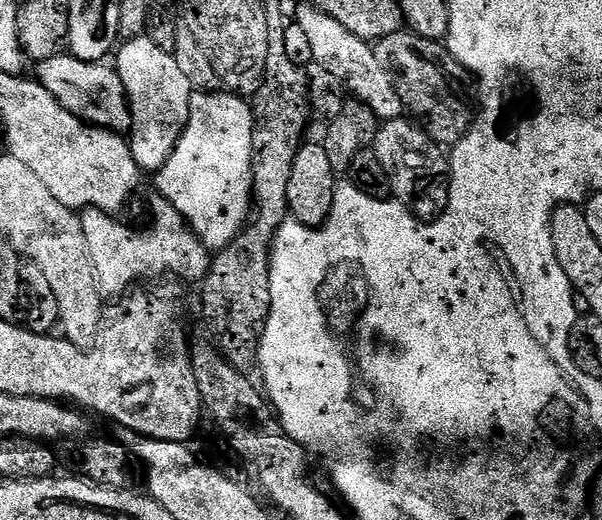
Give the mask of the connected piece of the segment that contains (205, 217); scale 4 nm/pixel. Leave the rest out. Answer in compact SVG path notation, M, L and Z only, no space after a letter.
M216 91L194 94L189 106L189 120L171 157L156 172L156 190L179 213L210 249L220 249L232 242L247 226L253 205L253 108L242 96Z

